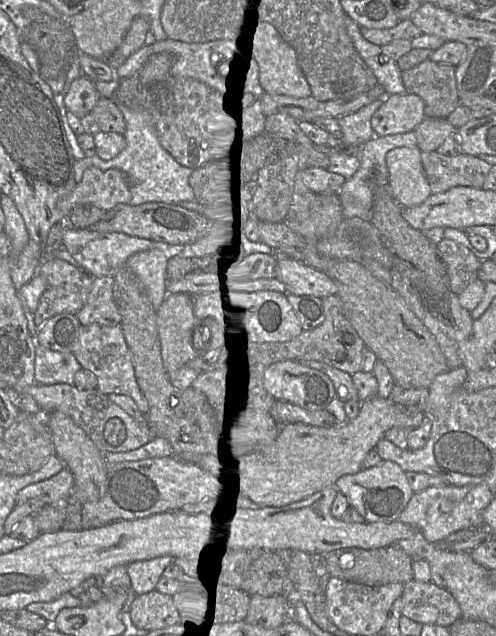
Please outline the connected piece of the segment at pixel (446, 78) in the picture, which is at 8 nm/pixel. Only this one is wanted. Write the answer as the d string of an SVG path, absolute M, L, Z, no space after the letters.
M427 59L412 69L401 71L407 94L417 95L424 101L426 118L446 119L459 105L455 68L449 64L440 64Z

